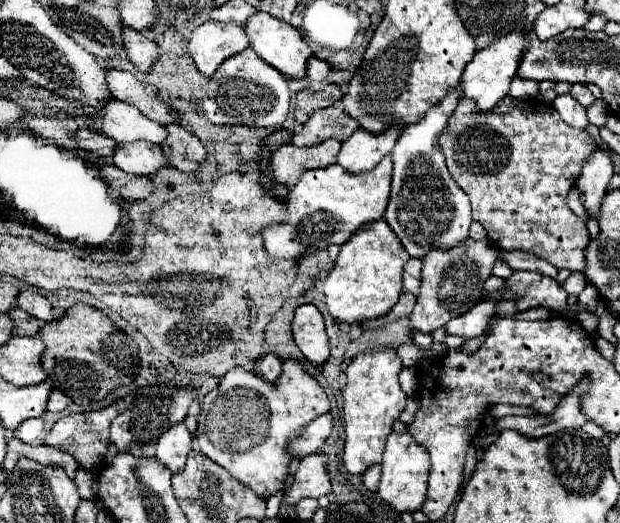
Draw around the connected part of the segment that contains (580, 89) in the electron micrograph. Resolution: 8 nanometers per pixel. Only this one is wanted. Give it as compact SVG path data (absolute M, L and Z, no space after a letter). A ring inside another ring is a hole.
M575 83L575 85L571 87L571 95L573 95L585 109L591 107L593 101L595 101L595 97L591 95L591 91L589 91L585 85L581 85L581 83Z

